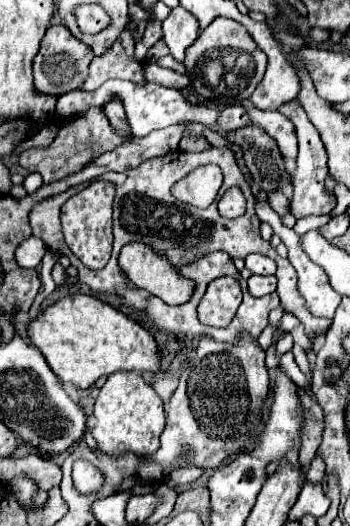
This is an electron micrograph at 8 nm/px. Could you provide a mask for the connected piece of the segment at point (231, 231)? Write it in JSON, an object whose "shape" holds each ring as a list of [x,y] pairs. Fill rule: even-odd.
{"shape":[[[221,147],[221,149],[207,149],[207,151],[201,151],[201,153],[183,153],[183,151],[173,151],[173,153],[167,153],[165,157],[153,157],[153,159],[147,159],[143,161],[139,167],[135,169],[127,169],[123,173],[110,172],[103,173],[101,179],[105,181],[111,181],[117,185],[117,193],[115,193],[115,203],[113,203],[113,235],[115,235],[115,241],[113,241],[113,255],[109,259],[109,263],[99,269],[99,271],[93,271],[93,269],[87,269],[75,255],[73,251],[67,247],[65,239],[63,239],[63,231],[61,231],[61,221],[59,221],[59,207],[69,199],[73,197],[75,193],[80,192],[86,187],[85,184],[75,185],[63,193],[57,193],[55,197],[47,197],[43,201],[37,201],[35,207],[31,209],[29,213],[29,225],[33,229],[33,235],[43,239],[47,243],[47,247],[51,251],[59,251],[63,255],[67,255],[71,259],[71,265],[79,271],[79,281],[89,285],[97,295],[113,295],[113,297],[119,297],[117,293],[117,285],[131,285],[127,281],[127,275],[119,269],[119,263],[117,263],[117,257],[119,257],[119,251],[133,243],[133,241],[139,241],[139,243],[145,243],[149,245],[155,253],[167,257],[167,261],[171,261],[171,265],[175,265],[175,269],[183,267],[183,265],[189,265],[191,261],[199,261],[199,257],[205,257],[209,253],[215,253],[215,251],[225,251],[231,259],[245,259],[249,253],[261,253],[261,255],[267,255],[271,259],[275,259],[277,265],[276,277],[277,277],[277,289],[279,293],[279,299],[281,299],[281,305],[285,307],[285,311],[293,313],[295,317],[299,317],[299,321],[305,325],[305,333],[307,337],[317,337],[319,333],[327,331],[329,325],[331,325],[331,319],[319,319],[319,317],[313,317],[307,307],[303,305],[303,299],[299,297],[297,293],[297,275],[295,275],[295,269],[291,267],[291,263],[283,257],[279,257],[279,253],[271,247],[269,241],[263,241],[261,235],[259,235],[259,219],[255,215],[255,199],[251,192],[251,188],[245,179],[243,179],[243,173],[239,171],[237,163],[235,163],[235,157],[229,149]],[[197,161],[203,161],[205,165],[209,163],[215,163],[221,167],[225,179],[223,179],[223,189],[219,193],[219,197],[223,197],[223,193],[229,189],[229,187],[239,187],[247,199],[247,211],[245,215],[241,217],[235,217],[235,219],[225,219],[217,213],[217,203],[213,203],[211,207],[207,209],[199,209],[199,207],[193,207],[193,205],[187,205],[179,199],[175,199],[171,195],[171,187],[181,181],[185,175],[187,175],[187,167],[197,167]]]}

